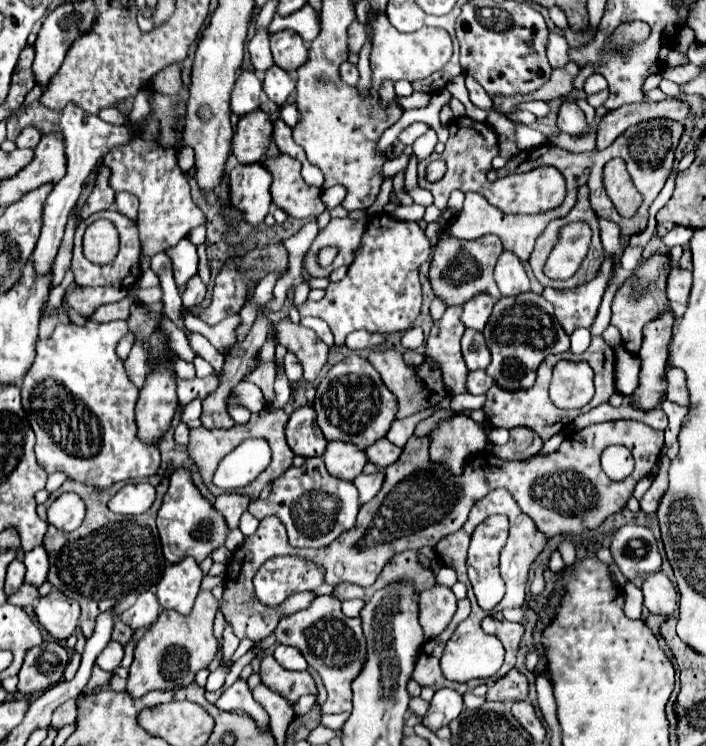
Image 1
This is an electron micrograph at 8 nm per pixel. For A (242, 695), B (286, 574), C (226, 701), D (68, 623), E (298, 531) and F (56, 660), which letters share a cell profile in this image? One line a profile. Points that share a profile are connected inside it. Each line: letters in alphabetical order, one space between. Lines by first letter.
A C
B
D
E
F

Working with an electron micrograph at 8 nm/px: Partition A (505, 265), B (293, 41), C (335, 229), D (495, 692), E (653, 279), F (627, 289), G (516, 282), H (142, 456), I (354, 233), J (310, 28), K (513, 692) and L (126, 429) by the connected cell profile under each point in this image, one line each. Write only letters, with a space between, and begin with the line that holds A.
A G
B
C I
D K
E F
H L
J

